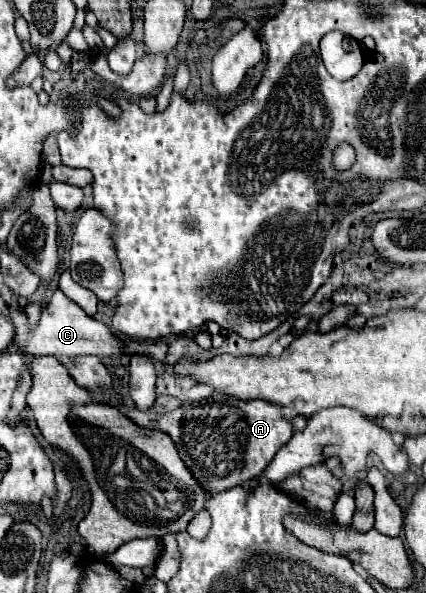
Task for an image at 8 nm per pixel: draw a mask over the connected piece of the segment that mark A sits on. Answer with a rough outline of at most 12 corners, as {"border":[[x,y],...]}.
{"border":[[262,400],[166,414],[116,406],[174,440],[208,494],[260,476],[292,438]]}

